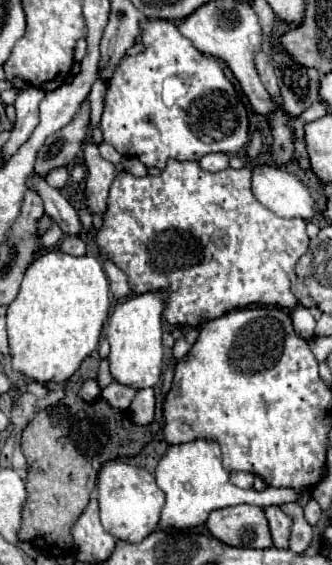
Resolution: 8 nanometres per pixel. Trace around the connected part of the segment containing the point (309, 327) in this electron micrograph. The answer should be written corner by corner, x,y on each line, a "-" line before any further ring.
295,307
293,309
293,313
291,313
291,319
293,319
293,327
295,327
295,333
301,337
301,339
305,339
305,341
309,341
309,339
313,339
313,331
315,331
315,319
313,319
313,315
309,313
309,309
307,307

